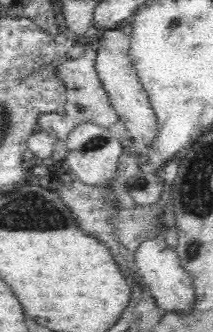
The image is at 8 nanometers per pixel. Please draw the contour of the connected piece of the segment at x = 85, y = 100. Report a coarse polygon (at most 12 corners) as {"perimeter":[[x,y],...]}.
{"perimeter":[[95,46],[58,67],[65,109],[38,128],[66,142],[72,128],[119,120],[98,79]]}

